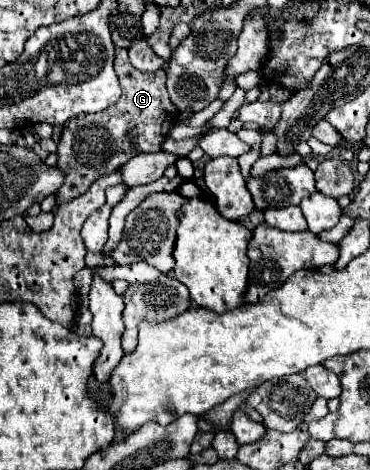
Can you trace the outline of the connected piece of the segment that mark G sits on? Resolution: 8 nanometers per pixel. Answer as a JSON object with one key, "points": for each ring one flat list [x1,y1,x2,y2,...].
{"points":[[116,48,114,52,114,70,122,86,122,96,106,110,79,114,64,124,58,142,58,168,64,172,64,184,58,188,56,206,84,194,94,180,116,172,130,156,160,152,162,140,178,122,178,108,174,108,166,92,166,72,144,74,130,64,126,48]]}

